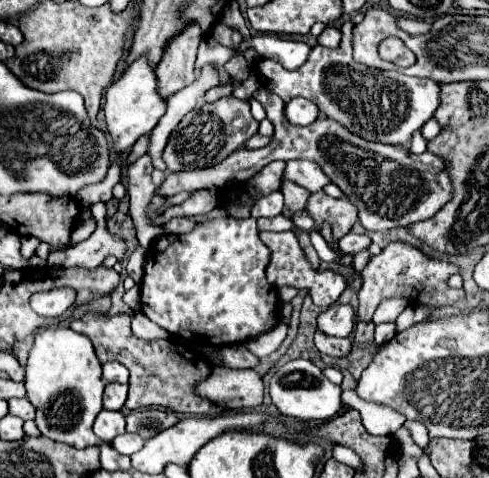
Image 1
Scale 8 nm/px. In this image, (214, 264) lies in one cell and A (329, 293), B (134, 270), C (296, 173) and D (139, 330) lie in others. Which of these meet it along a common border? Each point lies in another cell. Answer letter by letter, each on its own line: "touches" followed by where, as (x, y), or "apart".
A: touches (269, 260)
B: touches (143, 265)
C: apart
D: touches (155, 323)

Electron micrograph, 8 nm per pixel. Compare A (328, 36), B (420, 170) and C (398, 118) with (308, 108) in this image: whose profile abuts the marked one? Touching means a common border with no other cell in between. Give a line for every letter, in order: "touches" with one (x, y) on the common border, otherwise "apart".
A: apart
B: touches (297, 124)
C: touches (309, 100)

